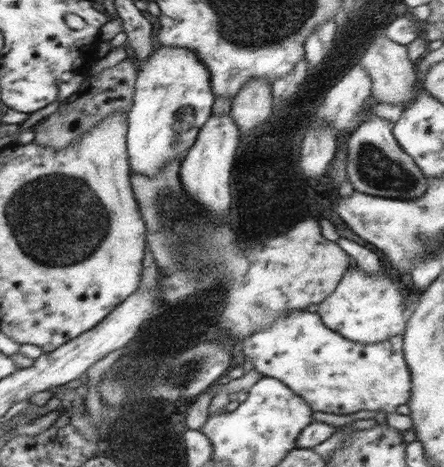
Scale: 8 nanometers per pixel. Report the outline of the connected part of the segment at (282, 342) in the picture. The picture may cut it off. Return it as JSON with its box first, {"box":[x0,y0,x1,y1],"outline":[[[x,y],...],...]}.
{"box":[243,310,412,414],"outline":[[[286,310],[274,325],[243,339],[243,353],[264,377],[277,378],[300,396],[313,412],[328,414],[354,414],[360,410],[384,410],[396,412],[398,406],[406,405],[412,391],[411,372],[403,353],[403,337],[394,336],[374,344],[362,344],[342,337],[329,330],[317,313],[305,310]]]}

